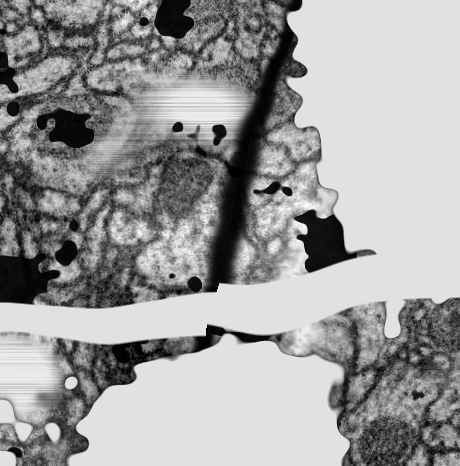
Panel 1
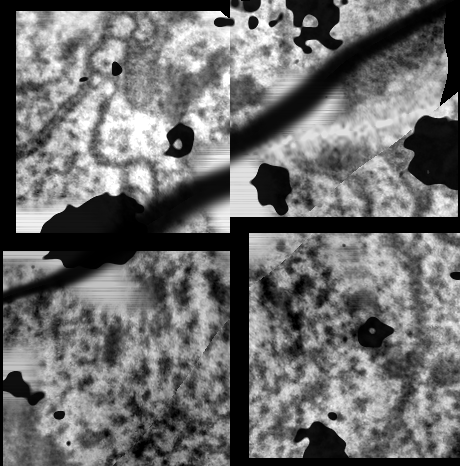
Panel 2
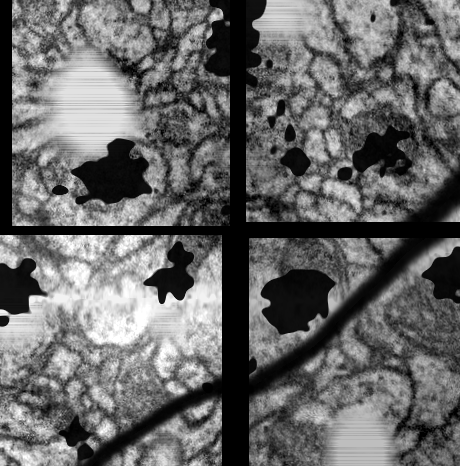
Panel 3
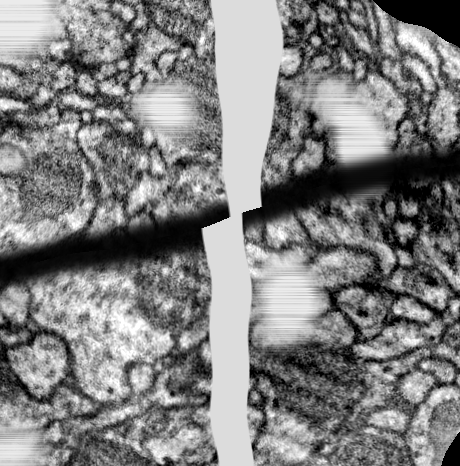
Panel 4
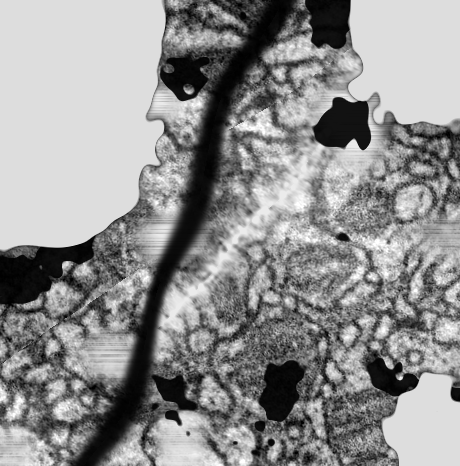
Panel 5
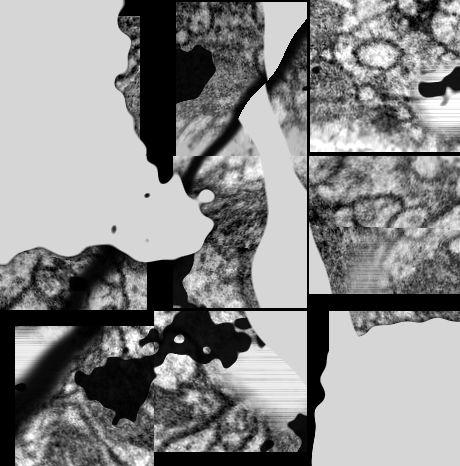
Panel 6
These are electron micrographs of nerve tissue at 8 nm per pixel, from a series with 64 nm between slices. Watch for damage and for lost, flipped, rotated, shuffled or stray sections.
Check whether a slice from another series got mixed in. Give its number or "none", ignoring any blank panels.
2

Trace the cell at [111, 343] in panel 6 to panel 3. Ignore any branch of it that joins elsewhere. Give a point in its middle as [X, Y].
[167, 359]

